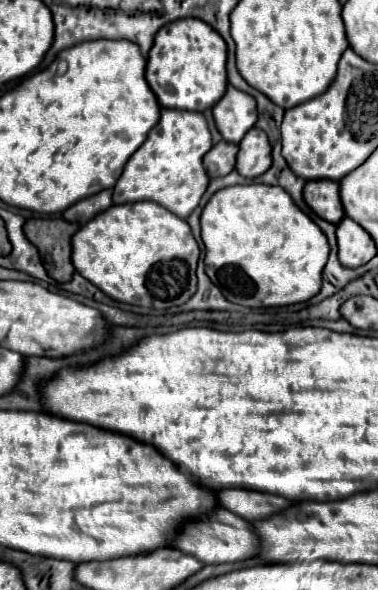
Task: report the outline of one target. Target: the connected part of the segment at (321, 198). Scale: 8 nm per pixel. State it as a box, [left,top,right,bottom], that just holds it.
[304,179,344,223]

